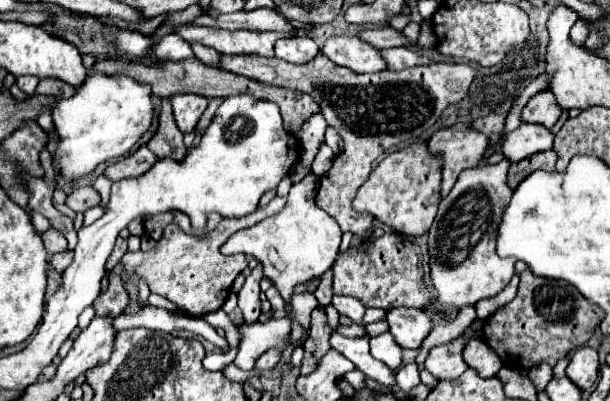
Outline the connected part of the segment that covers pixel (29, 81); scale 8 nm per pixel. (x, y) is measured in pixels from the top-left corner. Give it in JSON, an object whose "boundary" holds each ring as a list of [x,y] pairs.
{"boundary":[[[20,76],[16,82],[18,82],[22,92],[26,92],[28,96],[34,96],[34,90],[38,86],[38,78],[34,78],[34,76]]]}

